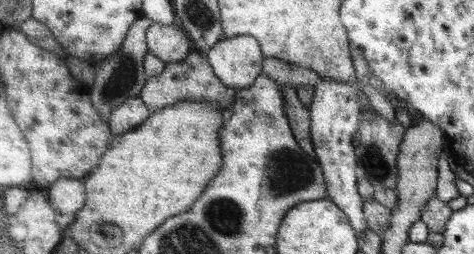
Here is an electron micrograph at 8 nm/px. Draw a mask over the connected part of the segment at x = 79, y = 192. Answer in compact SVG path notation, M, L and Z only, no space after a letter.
M61 178L47 189L52 206L61 214L77 214L85 205L85 187L82 180Z

